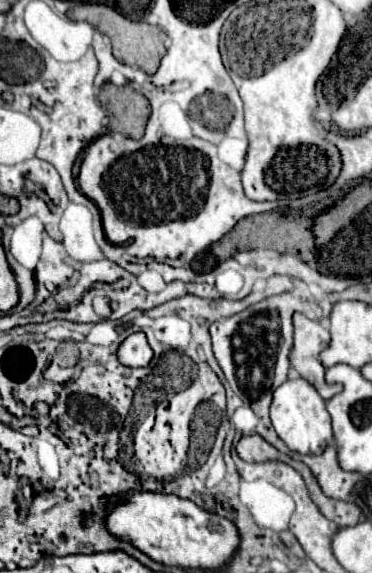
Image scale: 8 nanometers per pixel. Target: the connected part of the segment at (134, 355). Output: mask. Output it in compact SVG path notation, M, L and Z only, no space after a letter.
M142 332L128 336L118 348L118 360L130 368L146 366L152 360L152 356L154 356L152 348L150 348L150 344Z

